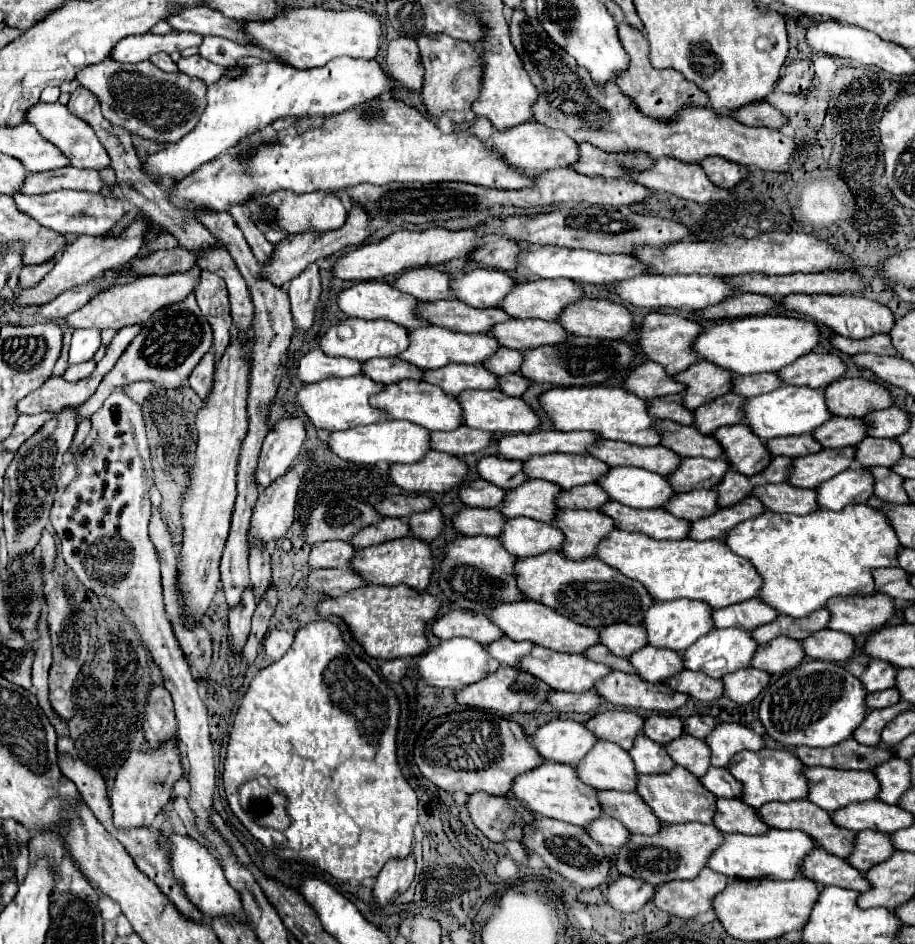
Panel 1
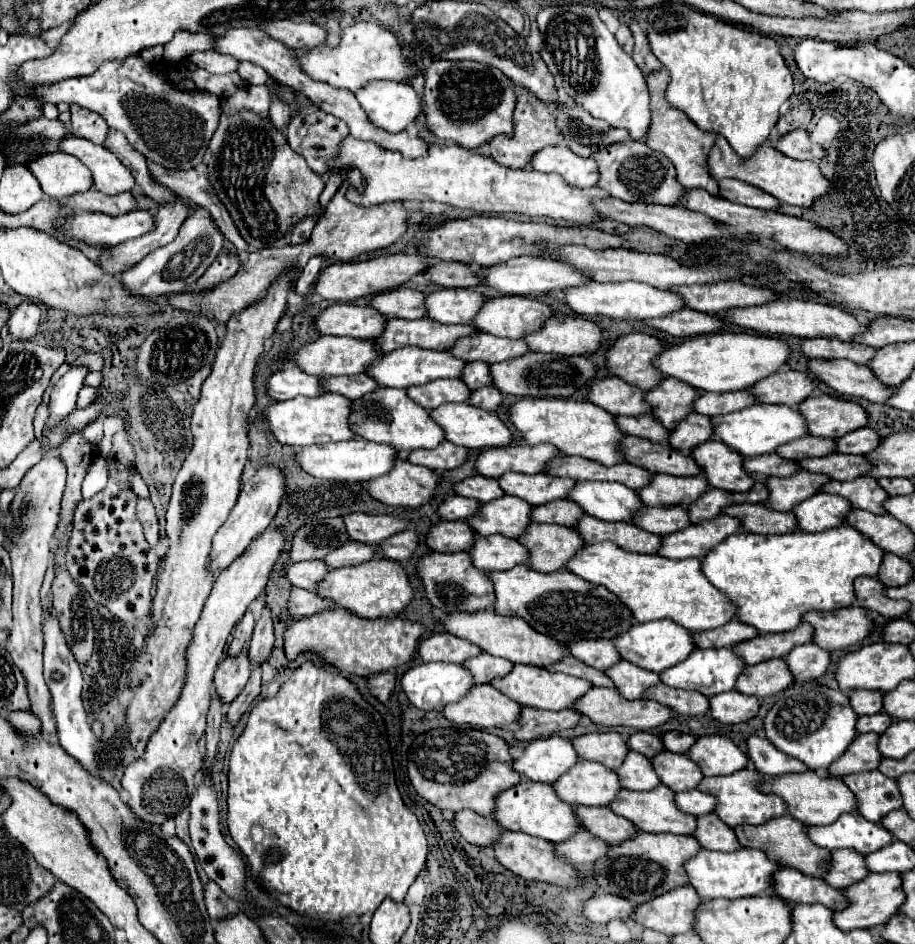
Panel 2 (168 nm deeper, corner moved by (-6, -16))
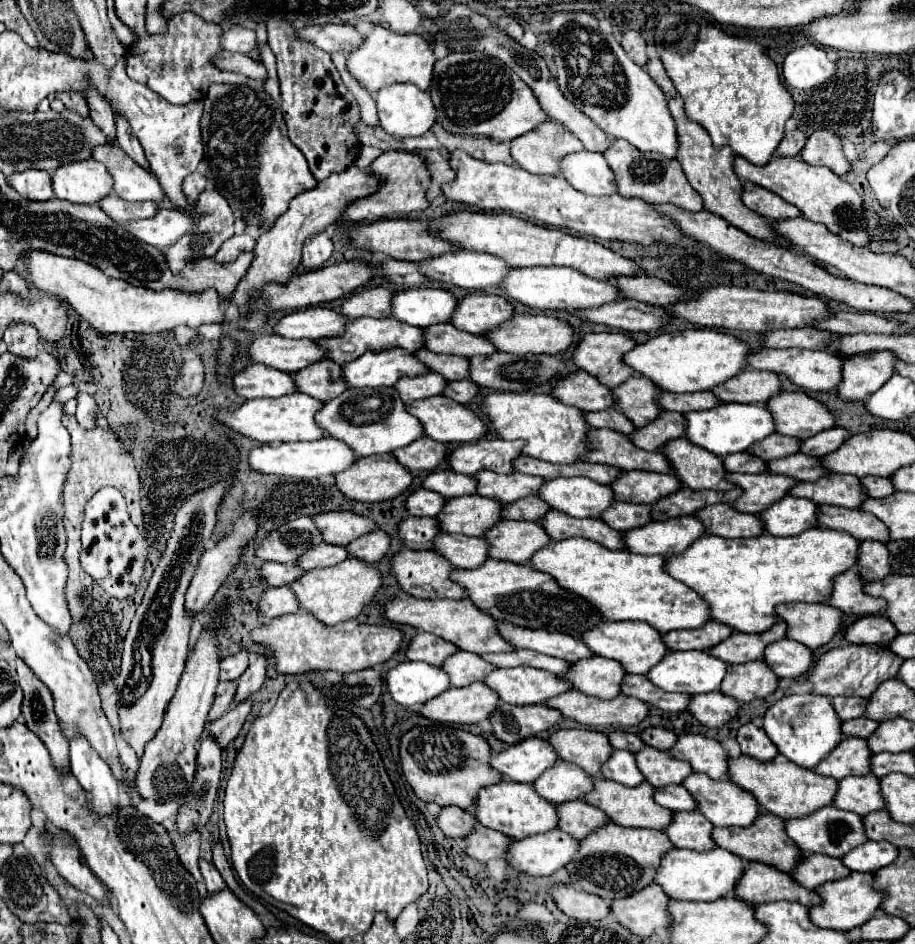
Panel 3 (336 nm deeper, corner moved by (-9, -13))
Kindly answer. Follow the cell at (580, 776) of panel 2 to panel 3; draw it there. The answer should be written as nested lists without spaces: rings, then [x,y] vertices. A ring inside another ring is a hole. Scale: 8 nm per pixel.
[[[557,761],[557,765],[533,781],[533,789],[549,803],[559,805],[563,801],[581,799],[585,793],[589,793],[589,789],[593,789],[593,779],[577,765]]]

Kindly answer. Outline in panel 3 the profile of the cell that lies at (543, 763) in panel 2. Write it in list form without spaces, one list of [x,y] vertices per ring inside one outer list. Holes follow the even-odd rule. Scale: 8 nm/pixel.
[[[529,737],[517,745],[503,749],[491,757],[491,767],[503,777],[517,783],[533,783],[545,769],[557,763],[557,753],[553,747],[537,737]]]

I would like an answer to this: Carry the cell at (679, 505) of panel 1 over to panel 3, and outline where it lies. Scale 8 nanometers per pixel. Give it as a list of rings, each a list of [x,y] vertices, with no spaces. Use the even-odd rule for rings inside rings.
[[[613,501],[609,509],[605,509],[599,519],[605,521],[611,529],[625,531],[625,529],[635,529],[651,521],[651,505],[635,505],[635,503],[621,503]]]

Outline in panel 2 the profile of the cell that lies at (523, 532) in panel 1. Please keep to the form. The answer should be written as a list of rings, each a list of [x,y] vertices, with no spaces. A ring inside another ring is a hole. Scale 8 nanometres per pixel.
[[[478,536],[474,548],[470,550],[476,568],[486,572],[510,570],[516,564],[528,562],[528,548],[516,538],[506,536]]]

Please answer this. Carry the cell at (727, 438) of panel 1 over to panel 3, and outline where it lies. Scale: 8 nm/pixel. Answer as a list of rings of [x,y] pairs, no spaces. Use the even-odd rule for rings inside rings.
[[[685,437],[667,441],[667,445],[663,445],[663,455],[669,459],[673,473],[683,487],[695,491],[729,491],[735,487],[733,483],[725,481],[723,461],[713,453],[705,453],[705,449],[697,449]]]

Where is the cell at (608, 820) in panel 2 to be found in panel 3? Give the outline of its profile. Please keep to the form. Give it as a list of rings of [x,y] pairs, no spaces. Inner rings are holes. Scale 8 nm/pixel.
[[[567,801],[555,807],[559,815],[557,829],[569,833],[575,839],[583,839],[589,833],[593,833],[597,827],[609,823],[607,815],[601,809],[595,809],[593,805],[587,805],[585,801]]]

